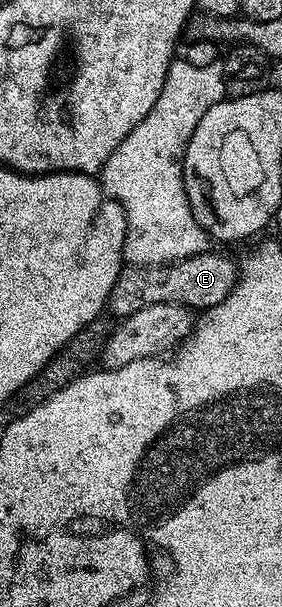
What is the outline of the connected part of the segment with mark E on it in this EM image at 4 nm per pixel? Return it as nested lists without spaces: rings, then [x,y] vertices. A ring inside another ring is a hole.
[[[211,254],[191,255],[175,263],[160,263],[158,267],[124,266],[117,277],[117,285],[113,285],[113,293],[109,297],[106,310],[112,311],[112,316],[126,317],[137,313],[137,309],[162,303],[176,303],[178,307],[188,309],[206,309],[221,305],[221,301],[229,297],[239,281],[239,268],[236,260],[231,260],[229,256]]]

